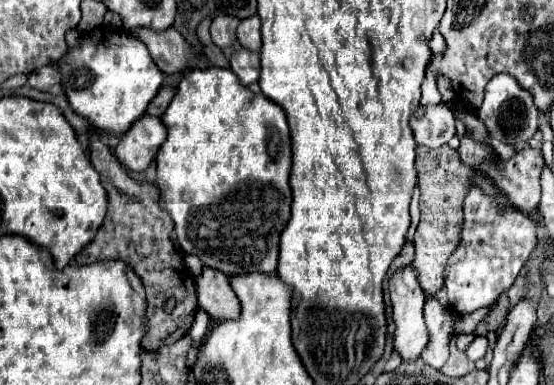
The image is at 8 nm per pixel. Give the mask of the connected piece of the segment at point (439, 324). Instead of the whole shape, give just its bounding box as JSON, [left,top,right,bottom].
[423,297,455,369]

